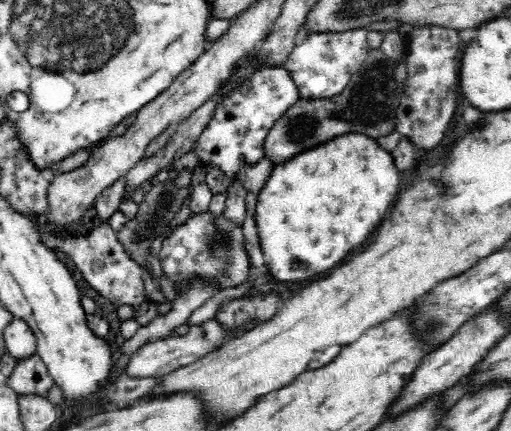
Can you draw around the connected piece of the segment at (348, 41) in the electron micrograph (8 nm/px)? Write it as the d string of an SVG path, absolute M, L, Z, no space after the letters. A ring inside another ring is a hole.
M368 29L310 34L290 51L282 67L288 70L301 98L330 98L341 94L349 86L354 75L364 66L370 51Z

